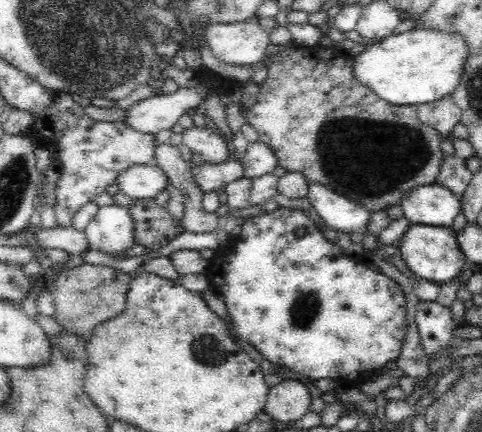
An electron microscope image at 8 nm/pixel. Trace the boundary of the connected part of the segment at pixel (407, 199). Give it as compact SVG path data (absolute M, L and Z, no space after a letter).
M440 184L416 186L400 202L407 222L451 227L462 210L460 197Z

